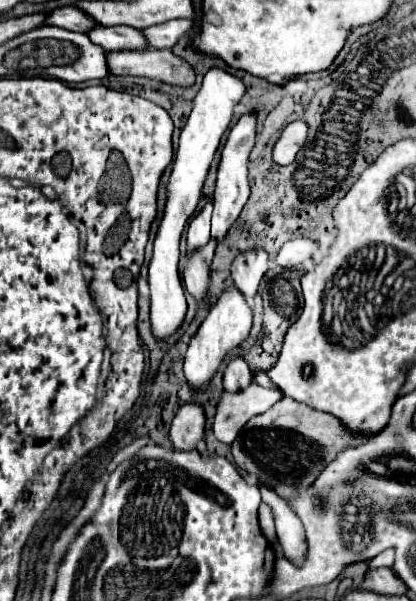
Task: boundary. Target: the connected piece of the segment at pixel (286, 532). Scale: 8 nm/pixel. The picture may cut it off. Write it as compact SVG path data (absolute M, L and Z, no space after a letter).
M256 482L262 494L262 502L270 506L274 514L274 524L276 524L276 536L280 542L280 548L284 556L292 564L302 564L306 556L306 538L304 538L304 526L300 518L294 514L294 510L288 506L284 498L280 498L272 488Z

